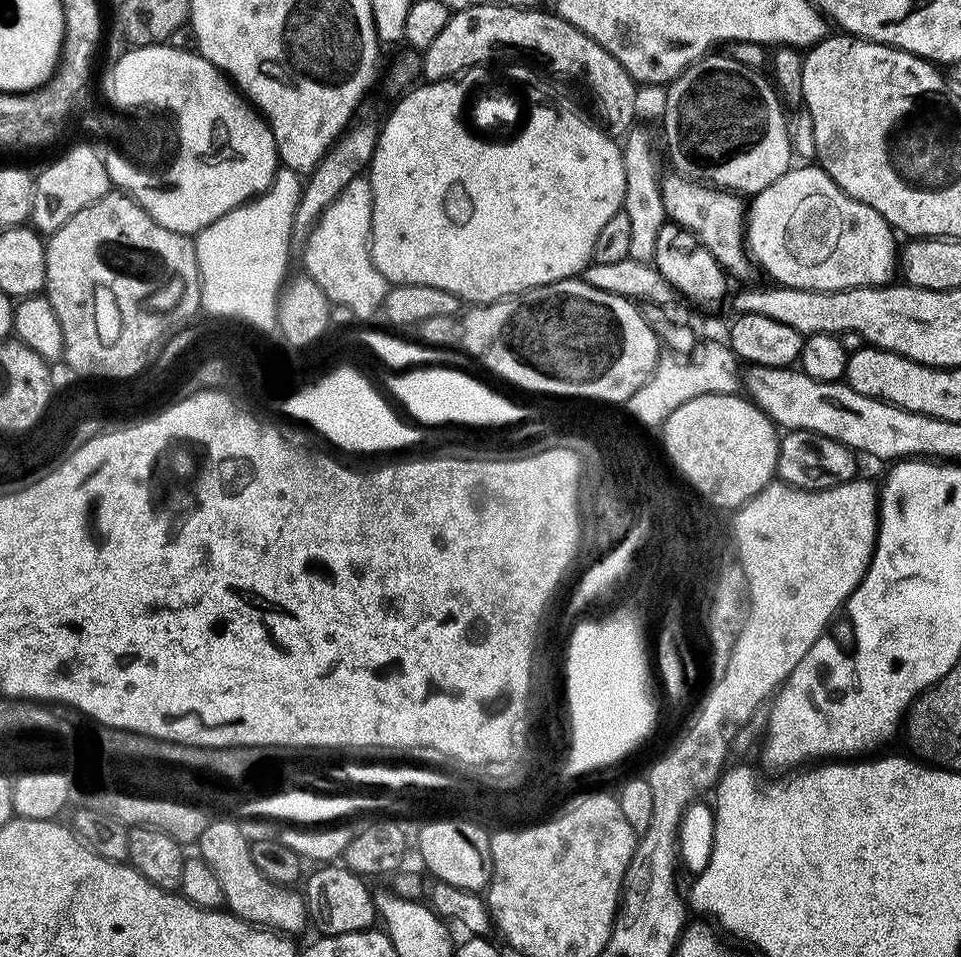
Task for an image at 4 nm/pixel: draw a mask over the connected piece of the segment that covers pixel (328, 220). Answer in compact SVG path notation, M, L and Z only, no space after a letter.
M359 176L346 186L342 194L338 196L323 212L319 222L312 228L308 240L303 245L305 273L312 280L318 282L322 287L323 293L332 304L345 304L354 310L359 321L372 317L383 307L388 283L384 275L377 270L372 262L371 256L371 228L373 212L373 192L367 177Z

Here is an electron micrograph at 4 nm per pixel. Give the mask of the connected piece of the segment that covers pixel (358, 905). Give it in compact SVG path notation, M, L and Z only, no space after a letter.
M336 862L316 866L308 876L308 885L302 888L311 927L317 928L320 936L337 936L367 932L377 923L378 913L373 889L368 889L369 881Z

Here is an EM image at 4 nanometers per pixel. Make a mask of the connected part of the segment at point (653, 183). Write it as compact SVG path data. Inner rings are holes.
M639 126L633 127L623 137L622 151L626 166L626 198L622 210L630 218L630 257L633 260L648 262L654 254L654 242L658 242L658 230L662 230L668 220L666 210L662 206L660 160L652 149L651 134Z

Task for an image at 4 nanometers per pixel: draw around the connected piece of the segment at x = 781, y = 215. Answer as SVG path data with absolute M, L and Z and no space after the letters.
M819 166L789 168L778 182L755 193L746 208L746 247L751 259L764 267L769 281L786 288L809 288L815 292L837 292L847 288L879 288L893 283L898 272L897 237L882 214L850 198Z

